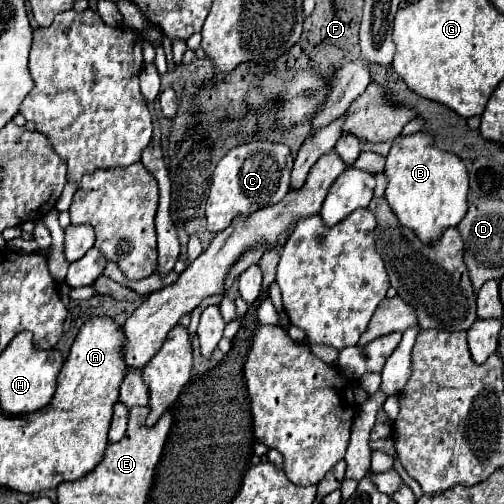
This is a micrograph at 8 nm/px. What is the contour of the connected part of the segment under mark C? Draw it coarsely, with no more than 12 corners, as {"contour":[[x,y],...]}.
{"contour":[[250,141],[214,169],[212,233],[290,191],[290,149]]}

